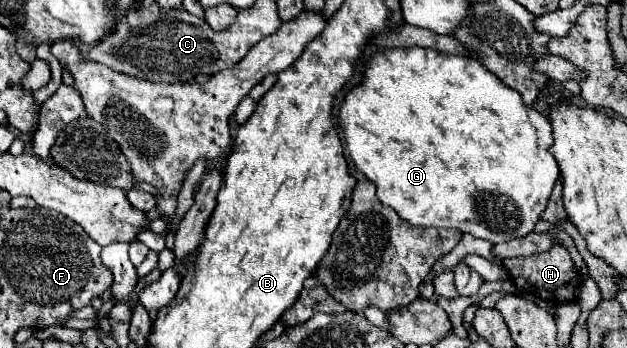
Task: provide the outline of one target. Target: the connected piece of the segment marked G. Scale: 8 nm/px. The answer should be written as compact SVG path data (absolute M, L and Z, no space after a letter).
M420 47L410 49L380 49L376 51L364 65L364 77L360 85L352 87L340 109L338 109L338 125L346 137L346 149L350 159L356 163L358 171L362 171L378 189L378 199L382 205L392 207L400 219L410 225L422 227L452 227L462 233L470 233L474 237L486 239L490 243L510 241L514 237L528 235L540 219L540 213L546 209L552 187L560 175L554 155L550 153L552 145L552 125L546 117L542 117L536 109L528 109L522 101L522 95L510 87L506 87L492 71L482 67L478 61L464 55L440 55L440 51L428 51Z

